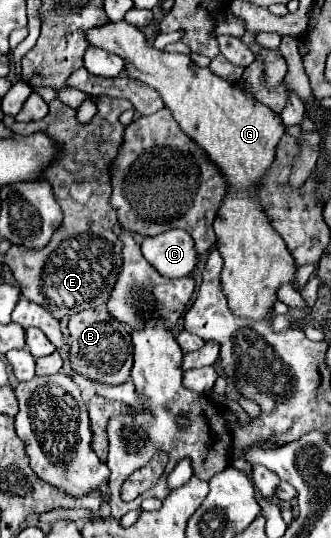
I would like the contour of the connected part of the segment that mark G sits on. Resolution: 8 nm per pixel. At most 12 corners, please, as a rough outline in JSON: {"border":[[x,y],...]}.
{"border":[[125,20],[85,40],[159,92],[229,188],[213,222],[235,314],[297,268],[257,200],[285,126]]}

